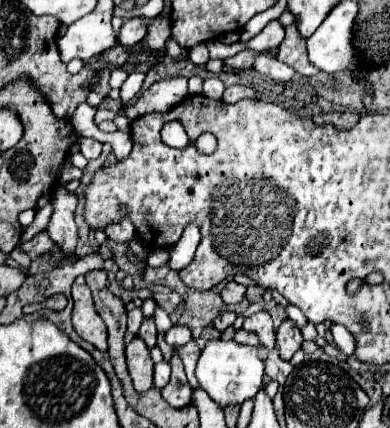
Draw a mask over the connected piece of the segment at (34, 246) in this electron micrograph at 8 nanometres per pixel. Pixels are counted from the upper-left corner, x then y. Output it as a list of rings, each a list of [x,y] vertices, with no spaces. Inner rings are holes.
[[[43,229],[41,233],[37,233],[31,241],[21,243],[21,249],[27,251],[31,259],[37,259],[37,257],[43,255],[45,251],[49,251],[51,247],[53,247],[53,241],[51,241],[51,237],[47,237],[47,231],[45,231],[45,229]]]

